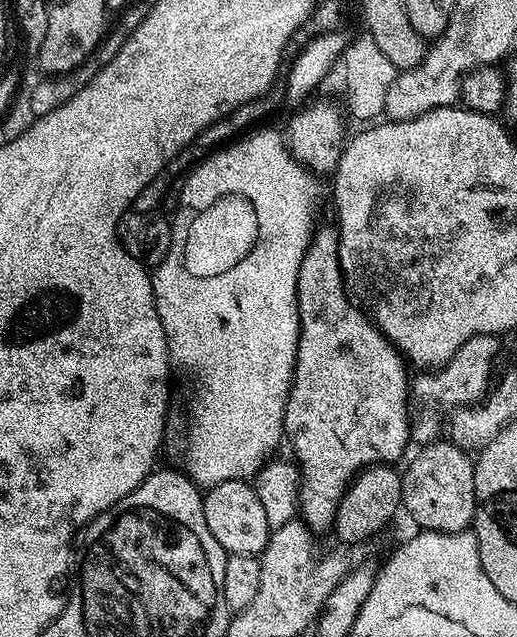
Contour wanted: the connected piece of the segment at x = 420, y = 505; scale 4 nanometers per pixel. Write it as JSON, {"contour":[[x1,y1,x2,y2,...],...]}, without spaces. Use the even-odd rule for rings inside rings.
{"contour":[[431,440,410,462,402,474,402,506,422,530,455,534,470,530,478,508,474,483,475,459,449,440]]}

